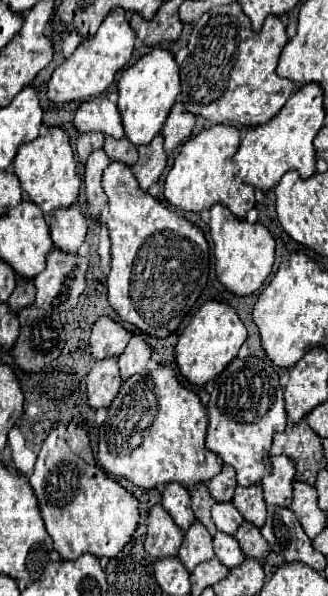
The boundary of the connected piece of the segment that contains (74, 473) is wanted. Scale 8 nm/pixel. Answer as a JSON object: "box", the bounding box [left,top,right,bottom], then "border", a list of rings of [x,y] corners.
{"box":[30,424,140,560],"border":[[[64,424],[48,434],[48,438],[40,448],[34,474],[30,476],[30,486],[38,498],[38,508],[46,524],[46,530],[54,540],[54,550],[60,554],[62,560],[76,560],[78,556],[88,552],[94,554],[96,558],[112,560],[118,556],[124,544],[132,540],[138,528],[138,518],[140,518],[138,500],[98,466],[90,448],[90,438],[86,430],[82,430],[80,426]]]}

